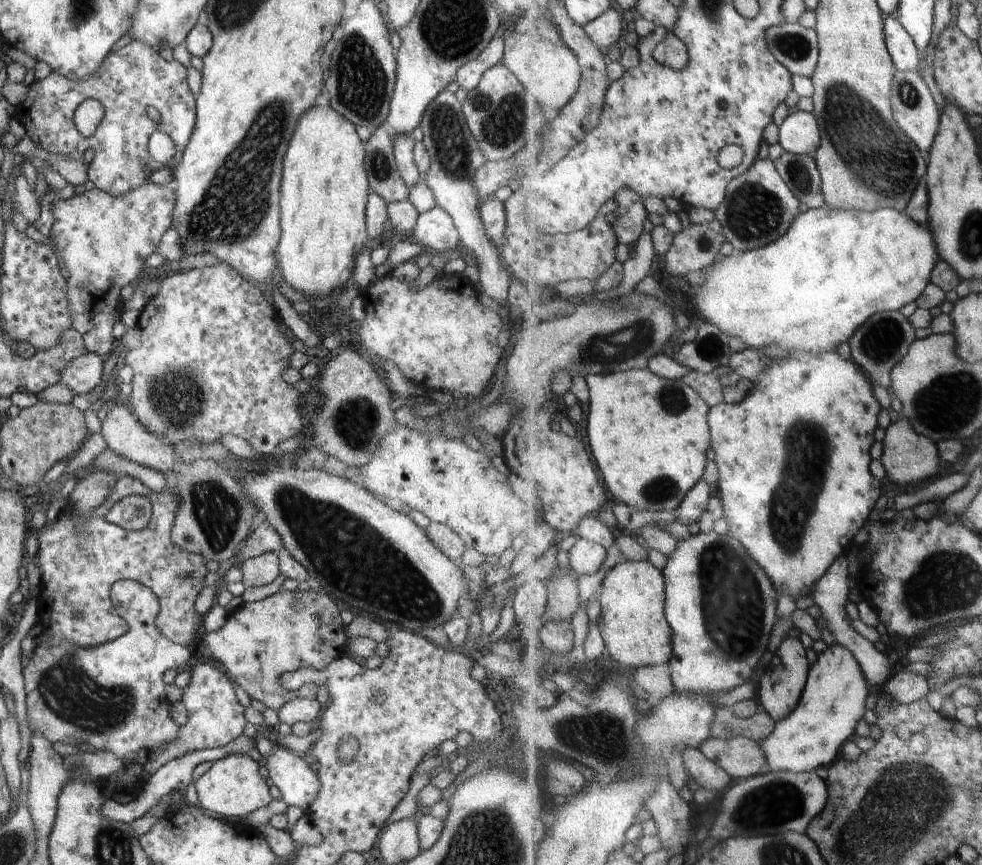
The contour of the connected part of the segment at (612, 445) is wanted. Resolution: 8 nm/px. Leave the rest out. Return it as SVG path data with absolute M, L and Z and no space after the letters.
M632 368L606 374L591 374L586 377L592 390L592 414L590 436L592 450L604 472L609 489L616 502L625 503L631 510L677 511L688 493L704 478L708 468L708 452L713 448L711 433L711 406L686 381L662 378L648 369Z

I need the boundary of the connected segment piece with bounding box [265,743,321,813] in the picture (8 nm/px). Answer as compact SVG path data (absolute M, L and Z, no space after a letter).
M273 743L273 751L266 757L266 768L269 776L278 786L282 793L282 798L287 806L298 806L306 813L307 808L318 798L320 792L320 781L316 772L310 769L309 764L299 756L288 750L286 747Z

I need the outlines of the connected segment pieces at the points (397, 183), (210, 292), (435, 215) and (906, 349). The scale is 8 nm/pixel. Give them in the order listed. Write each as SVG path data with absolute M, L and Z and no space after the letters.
M378 126L372 132L368 141L363 143L365 150L364 168L370 182L370 188L380 195L387 203L406 201L409 198L409 188L401 180L393 153L393 138L384 127Z
M218 262L211 267L193 268L188 272L165 272L160 278L160 292L146 303L139 312L137 327L140 329L142 344L134 350L126 350L127 365L132 368L134 377L131 383L132 394L129 397L134 408L135 417L156 436L166 436L172 443L183 440L193 440L199 443L216 443L222 434L234 434L244 438L260 455L267 455L278 451L278 444L282 440L294 438L305 427L305 418L300 416L298 409L299 398L302 393L294 390L293 386L284 382L281 377L283 370L290 367L290 355L294 352L290 340L280 332L281 319L273 305L269 305L262 296L262 287L255 287L252 282L244 278L235 268L224 262Z
M434 207L418 215L416 226L411 234L428 252L440 254L456 248L459 234L452 217L442 208Z
M880 311L858 329L849 343L852 348L852 358L868 372L874 383L890 391L893 370L906 358L917 338L918 334L911 317L904 316L900 311Z

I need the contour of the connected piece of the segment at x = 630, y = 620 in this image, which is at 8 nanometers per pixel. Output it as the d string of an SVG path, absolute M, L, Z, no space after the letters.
M626 561L618 563L607 573L603 593L600 596L602 613L598 618L607 648L611 656L623 666L634 670L644 666L658 666L670 662L675 653L673 630L667 619L667 578L650 561Z

